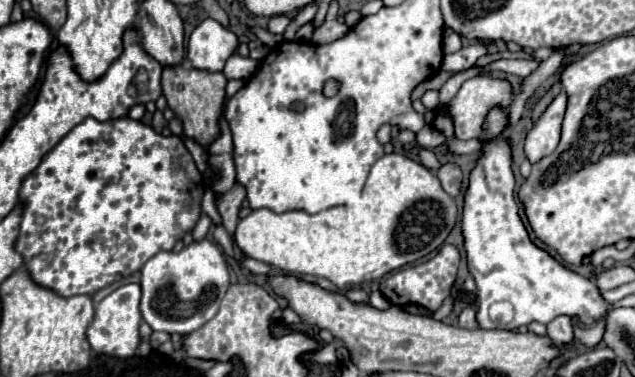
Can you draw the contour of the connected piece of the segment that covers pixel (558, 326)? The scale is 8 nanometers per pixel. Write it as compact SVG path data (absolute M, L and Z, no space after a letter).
M557 317L547 325L547 335L553 339L555 345L569 345L573 341L571 317Z

